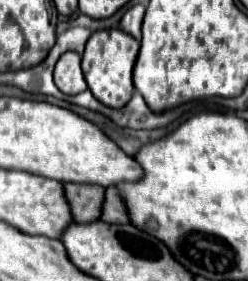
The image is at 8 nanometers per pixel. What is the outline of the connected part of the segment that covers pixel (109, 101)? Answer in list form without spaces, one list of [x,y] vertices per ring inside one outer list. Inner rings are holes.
[[[103,29],[89,37],[83,53],[83,75],[89,91],[107,107],[121,109],[133,97],[133,65],[141,43],[121,29]]]

